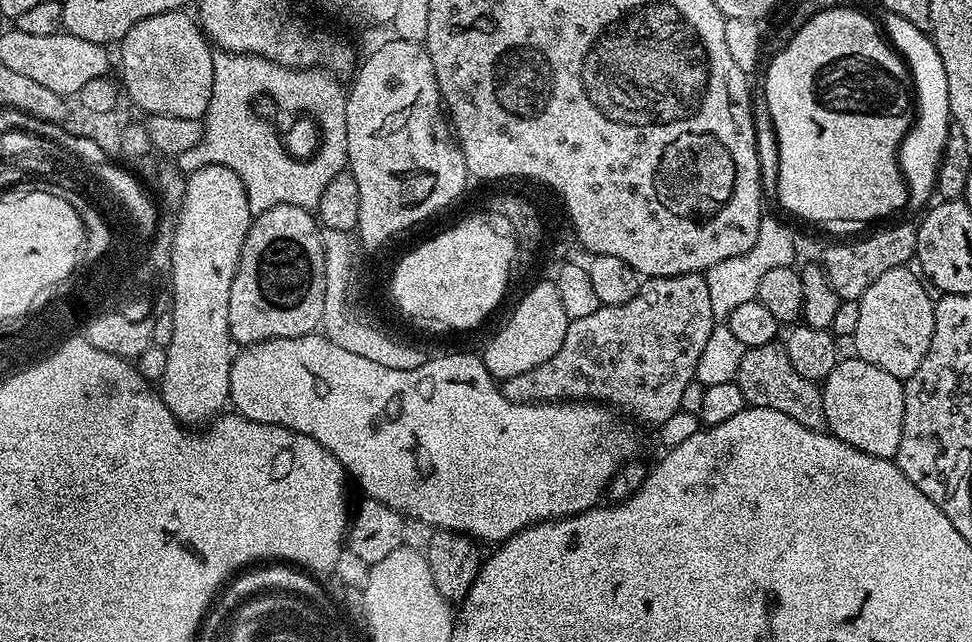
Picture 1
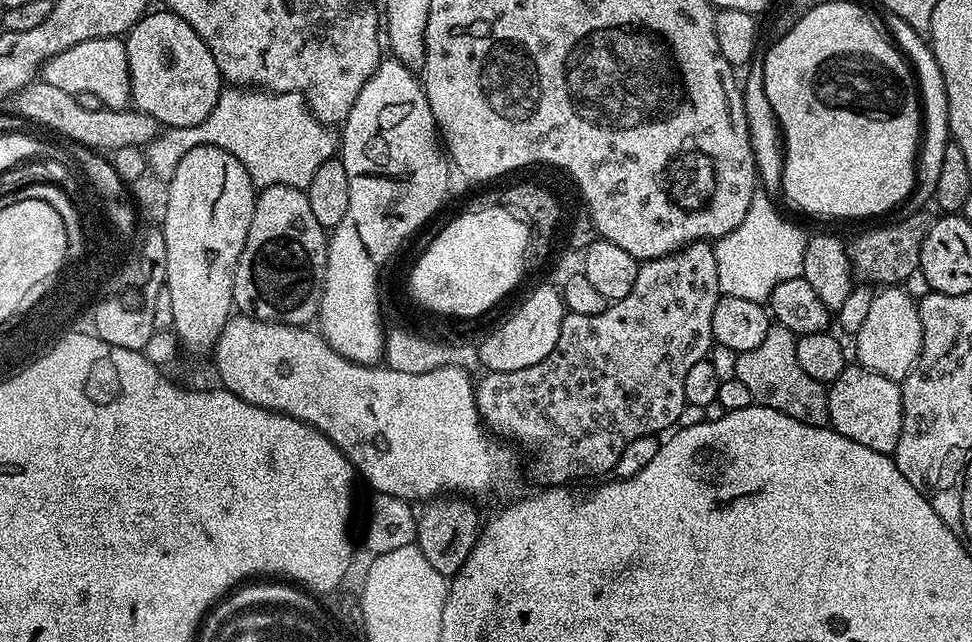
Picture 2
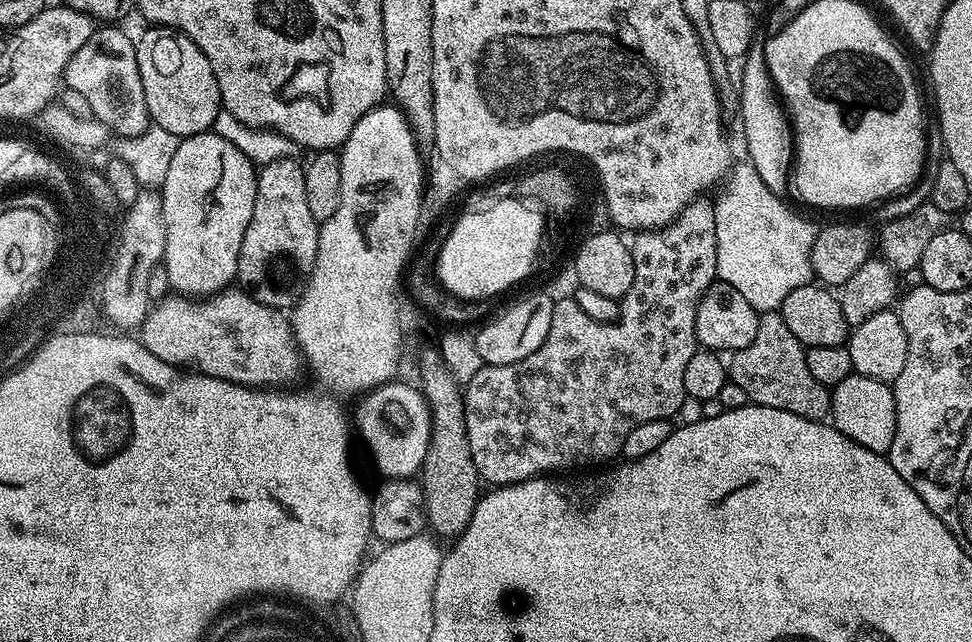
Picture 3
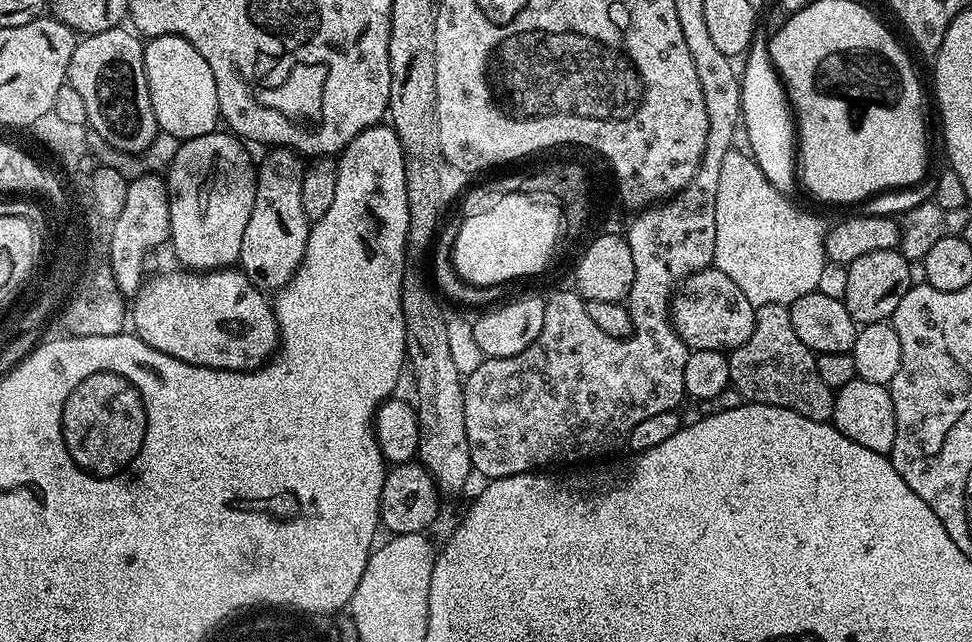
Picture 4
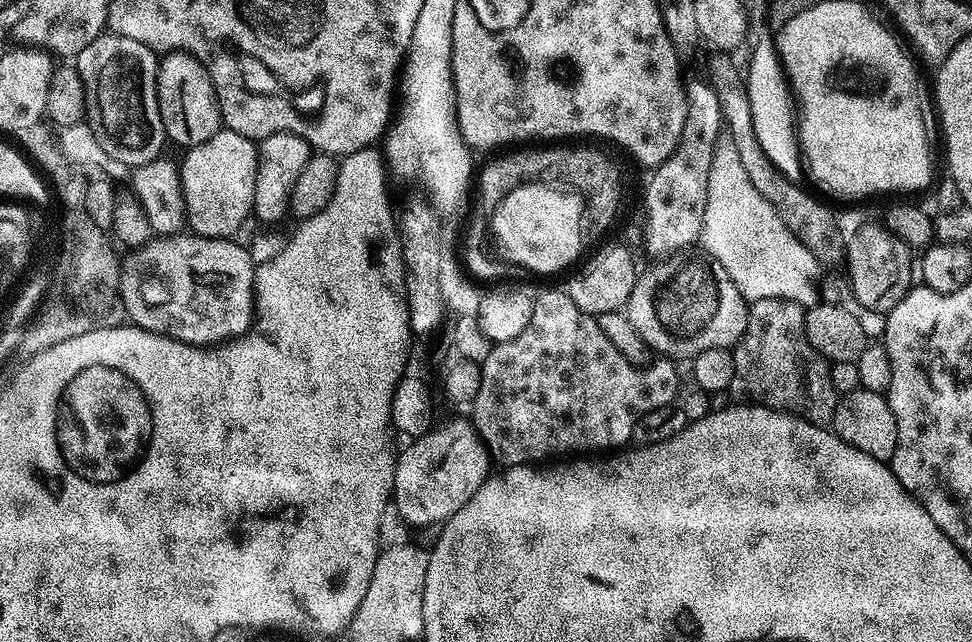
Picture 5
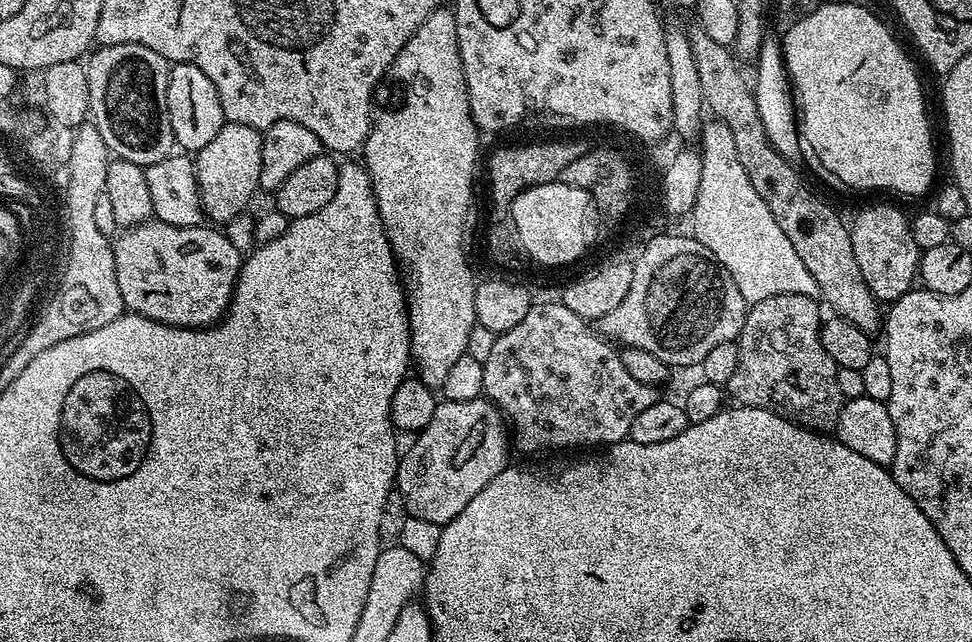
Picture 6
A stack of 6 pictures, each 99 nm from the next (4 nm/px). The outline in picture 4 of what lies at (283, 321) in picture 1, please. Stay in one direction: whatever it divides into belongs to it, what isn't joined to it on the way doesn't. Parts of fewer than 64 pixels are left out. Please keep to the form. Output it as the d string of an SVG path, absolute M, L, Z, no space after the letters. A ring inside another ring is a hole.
M273 147L256 169L256 197L246 234L242 234L242 250L238 267L250 282L265 294L285 288L298 270L306 254L310 221L302 210L302 178L305 161L291 148Z

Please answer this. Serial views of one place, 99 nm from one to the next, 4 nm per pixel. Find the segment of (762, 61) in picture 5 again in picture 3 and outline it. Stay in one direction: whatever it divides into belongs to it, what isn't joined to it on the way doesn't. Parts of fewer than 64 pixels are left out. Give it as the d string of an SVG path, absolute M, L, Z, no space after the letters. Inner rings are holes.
M757 38L752 41L744 64L744 89L740 92L740 108L744 111L744 140L748 143L747 159L757 168L762 181L779 194L784 190L784 172L786 172L786 158L788 158L788 134L782 124L782 118L774 106L766 70L762 66L762 41Z

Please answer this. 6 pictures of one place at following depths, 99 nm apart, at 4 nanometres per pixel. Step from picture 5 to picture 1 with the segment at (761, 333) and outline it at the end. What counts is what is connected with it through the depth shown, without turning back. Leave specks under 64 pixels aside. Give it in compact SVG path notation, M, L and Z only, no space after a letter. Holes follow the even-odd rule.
M773 342L766 346L747 349L734 381L741 388L746 405L778 410L794 418L794 422L802 422L802 426L815 432L827 429L826 406L821 385L815 380L802 378L802 374L798 374L794 366L790 366L790 358L786 358L779 343Z

